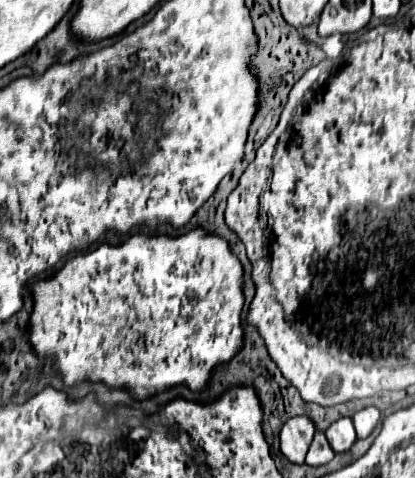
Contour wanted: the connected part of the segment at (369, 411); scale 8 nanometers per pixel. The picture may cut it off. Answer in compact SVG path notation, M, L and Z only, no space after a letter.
M366 407L362 411L356 411L352 415L352 421L354 421L354 429L356 429L356 437L358 439L366 439L374 427L378 425L380 421L380 411L376 407Z

